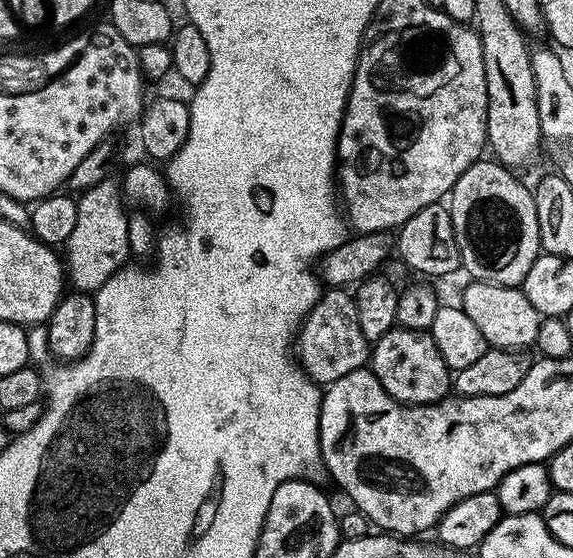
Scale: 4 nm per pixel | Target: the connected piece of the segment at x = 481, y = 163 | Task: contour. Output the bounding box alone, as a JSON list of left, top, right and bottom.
[448,160,543,287]

